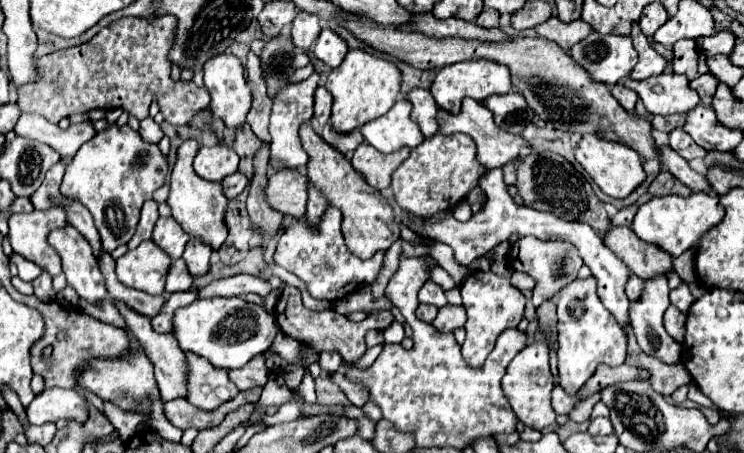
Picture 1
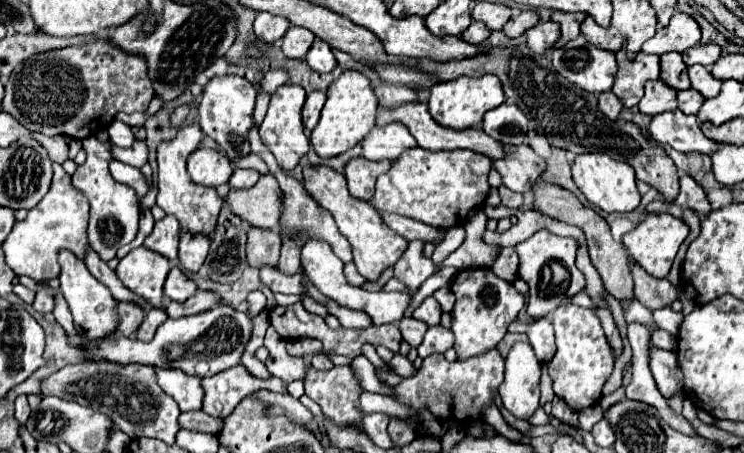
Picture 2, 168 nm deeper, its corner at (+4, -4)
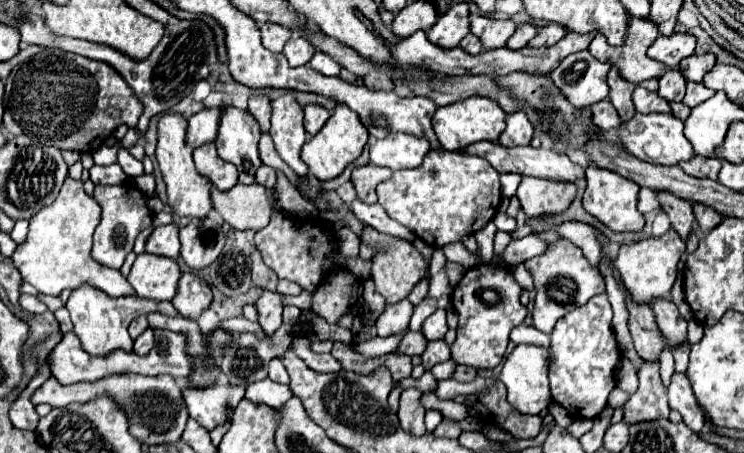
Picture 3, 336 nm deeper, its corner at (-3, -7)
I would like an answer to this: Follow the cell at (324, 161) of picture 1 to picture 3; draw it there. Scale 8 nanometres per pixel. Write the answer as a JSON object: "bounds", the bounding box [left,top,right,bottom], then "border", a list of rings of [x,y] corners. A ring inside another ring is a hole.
{"bounds":[359,226,427,304],"border":[[[363,226],[363,232],[361,232],[359,238],[367,246],[381,246],[381,250],[375,252],[373,258],[371,258],[371,264],[373,264],[371,266],[371,278],[375,282],[377,292],[389,304],[395,304],[395,302],[403,300],[411,292],[411,288],[427,274],[427,264],[425,264],[423,256],[417,252],[417,248],[411,242],[401,240],[401,238],[395,238],[395,236],[381,234],[375,228],[371,228],[371,226]]]}

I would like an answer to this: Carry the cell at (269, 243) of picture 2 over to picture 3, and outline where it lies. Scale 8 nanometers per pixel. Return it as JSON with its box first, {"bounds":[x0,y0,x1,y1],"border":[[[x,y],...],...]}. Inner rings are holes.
{"bounds":[251,250,279,290],"border":[[[255,250],[255,252],[251,254],[251,262],[253,262],[253,266],[251,266],[253,284],[255,284],[255,286],[261,286],[261,288],[267,288],[267,290],[275,290],[279,278],[277,278],[275,272],[263,262],[259,250]]]}

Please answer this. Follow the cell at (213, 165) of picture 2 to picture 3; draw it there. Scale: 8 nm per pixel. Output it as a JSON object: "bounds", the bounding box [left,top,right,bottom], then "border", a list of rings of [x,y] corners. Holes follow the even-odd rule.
{"bounds":[193,142,237,190],"border":[[[213,142],[203,144],[195,150],[193,154],[195,158],[195,166],[197,170],[207,176],[215,188],[219,190],[229,190],[237,184],[237,172],[235,172],[235,164],[225,162],[219,158],[217,148]]]}

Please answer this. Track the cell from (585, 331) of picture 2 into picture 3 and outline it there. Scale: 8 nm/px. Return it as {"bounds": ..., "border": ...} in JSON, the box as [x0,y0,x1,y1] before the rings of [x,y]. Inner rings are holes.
{"bounds":[551,294,621,418],"border":[[[607,294],[595,296],[583,308],[565,314],[551,332],[551,394],[573,418],[595,418],[607,404],[609,392],[615,388],[615,368],[621,352],[611,326],[611,304]]]}

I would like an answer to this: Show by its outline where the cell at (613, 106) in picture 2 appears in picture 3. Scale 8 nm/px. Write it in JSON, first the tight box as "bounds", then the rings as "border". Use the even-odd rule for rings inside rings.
{"bounds":[589,100,621,132],"border":[[[609,100],[593,104],[589,110],[595,116],[595,124],[597,124],[599,130],[607,132],[607,130],[613,130],[613,128],[621,126],[621,118],[619,118],[619,114],[615,112],[615,108],[613,108],[613,104]]]}

